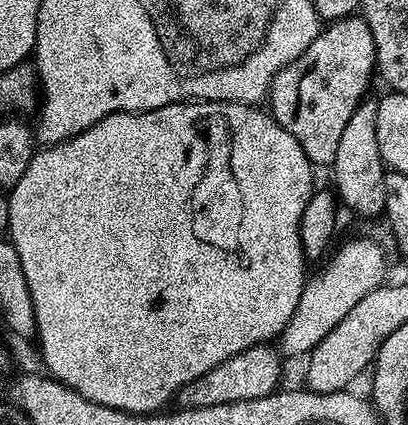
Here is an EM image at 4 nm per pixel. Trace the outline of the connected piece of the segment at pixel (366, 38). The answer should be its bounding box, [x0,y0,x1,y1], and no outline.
[268,16,376,168]

